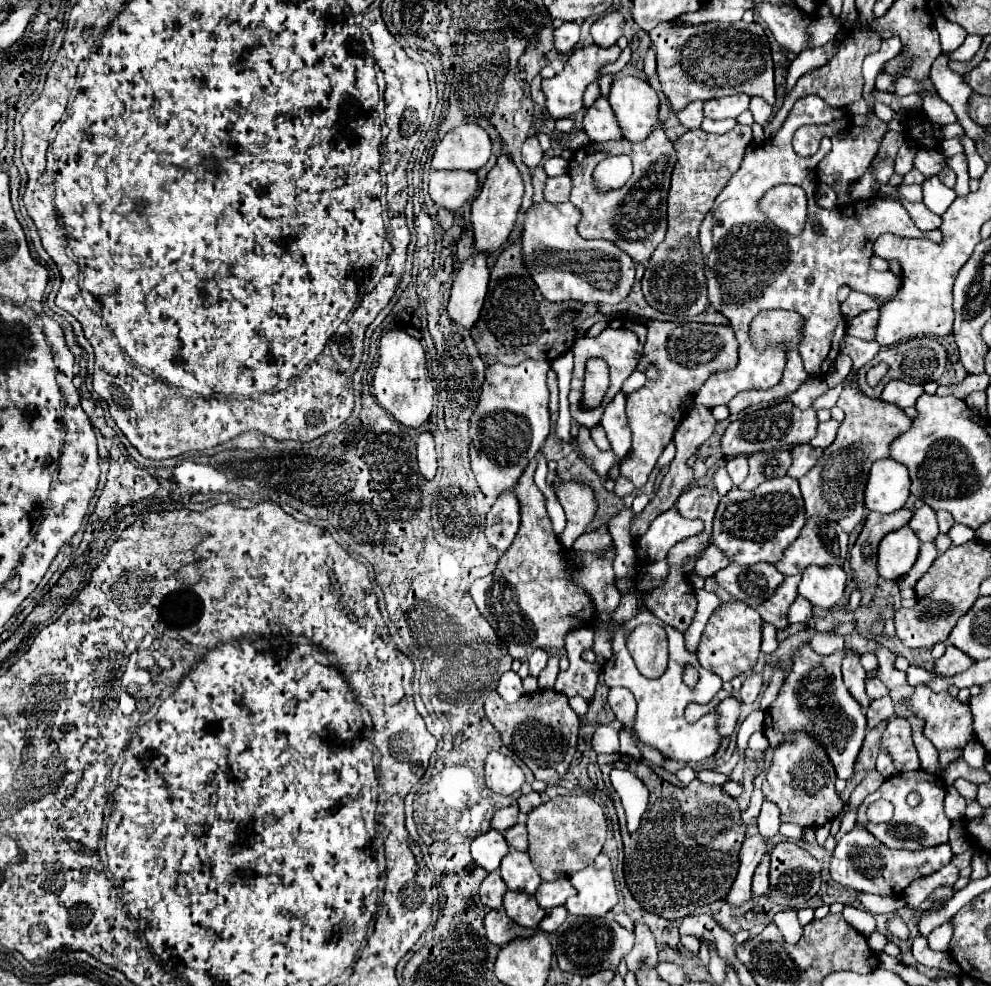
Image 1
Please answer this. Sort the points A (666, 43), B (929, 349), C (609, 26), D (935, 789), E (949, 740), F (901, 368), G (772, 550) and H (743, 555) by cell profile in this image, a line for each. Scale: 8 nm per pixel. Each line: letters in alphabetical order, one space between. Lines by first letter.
A
B F
C
D
E
G H

